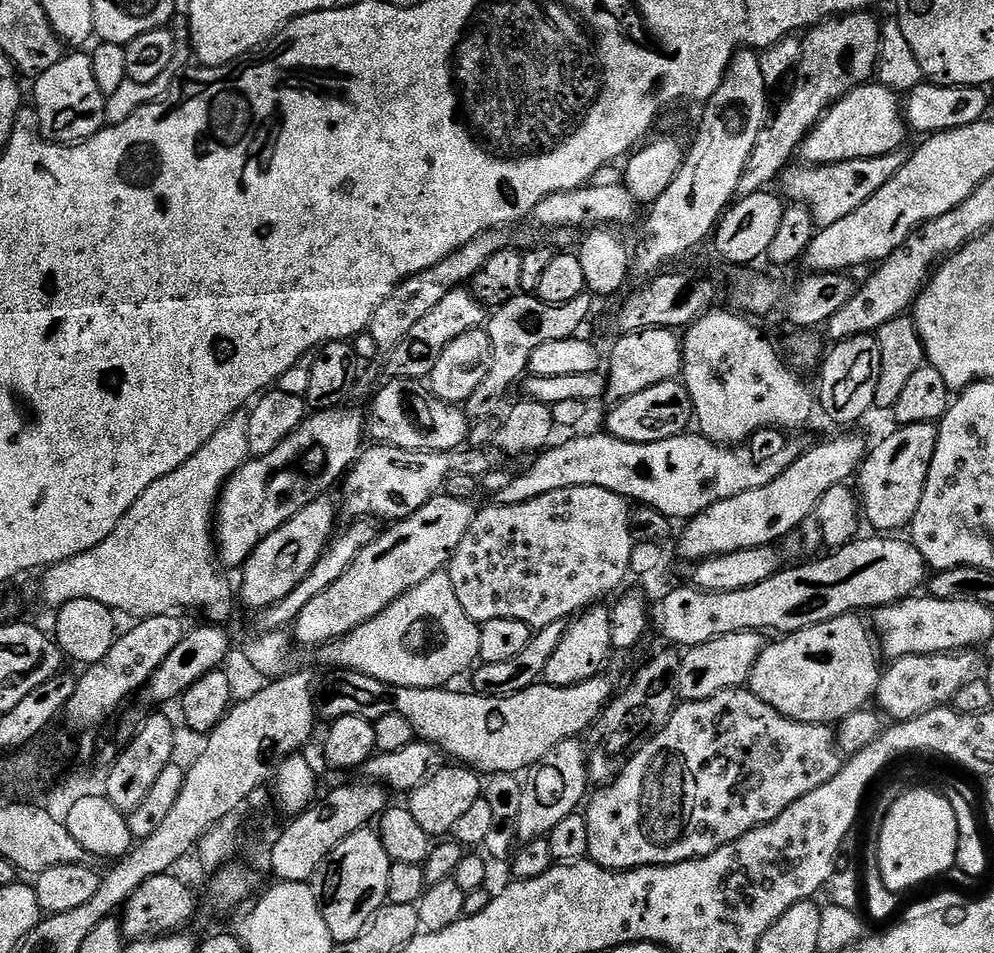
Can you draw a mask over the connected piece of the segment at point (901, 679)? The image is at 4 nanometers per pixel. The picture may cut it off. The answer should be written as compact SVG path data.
M965 650L955 654L918 654L893 660L881 671L874 695L875 703L892 722L912 720L923 712L951 705L954 694L958 694L958 690L973 679L976 660L972 655L971 651Z

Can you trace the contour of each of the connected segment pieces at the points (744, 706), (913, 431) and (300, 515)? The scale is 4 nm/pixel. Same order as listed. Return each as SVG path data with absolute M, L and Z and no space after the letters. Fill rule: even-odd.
M747 687L731 688L722 694L714 694L714 698L689 700L681 703L659 731L651 738L645 739L643 744L645 744L646 750L642 750L644 756L640 760L650 758L650 762L648 762L650 766L644 772L640 788L615 788L609 782L599 790L593 791L587 801L586 815L590 830L588 856L591 863L600 868L614 872L626 872L634 868L651 868L677 864L683 860L697 860L703 856L714 854L722 846L750 834L750 830L774 822L774 818L778 818L778 814L782 814L782 810L786 810L794 802L798 802L798 798L806 798L806 794L810 794L810 790L818 790L818 786L826 786L826 782L830 782L830 778L834 778L834 774L838 774L838 770L845 761L845 757L840 751L835 727L827 724L815 724L814 722L803 724L797 720L786 718L778 710L774 710L766 702L762 702L762 698L755 696Z
M905 424L895 429L876 449L865 455L863 464L858 469L858 496L862 501L862 516L873 524L880 534L896 534L899 528L907 529L911 525L914 514L918 510L918 502L922 502L924 487L928 481L928 471L934 458L934 450L938 442L939 427L936 424Z
M325 494L318 497L314 502L310 502L301 512L296 512L294 518L290 518L281 528L274 530L274 534L267 536L252 551L250 558L242 565L244 577L240 580L240 596L244 599L246 607L254 608L254 610L274 607L276 603L282 602L310 574L312 568L318 562L320 556L323 555L325 549L327 549L330 541L333 539L334 533L337 531L336 508L332 505L332 498L331 495Z

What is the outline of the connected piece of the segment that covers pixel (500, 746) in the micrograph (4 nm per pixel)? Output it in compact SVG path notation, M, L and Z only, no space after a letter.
M344 670L337 680L332 680L318 704L318 712L325 721L331 722L343 716L361 716L376 721L386 714L398 714L410 722L413 733L423 743L435 746L441 753L453 756L453 761L479 770L484 774L494 772L523 773L523 768L531 769L539 764L554 746L563 740L575 740L583 737L587 728L591 729L600 718L600 713L608 707L613 699L612 684L604 674L590 678L581 684L559 688L547 682L541 682L509 696L477 696L471 690L465 692L447 692L447 687L439 688L403 688L382 682L378 678L370 678L361 672Z

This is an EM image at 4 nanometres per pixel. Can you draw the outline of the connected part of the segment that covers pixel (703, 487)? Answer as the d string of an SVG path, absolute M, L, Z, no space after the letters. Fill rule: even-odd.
M601 434L576 436L565 444L558 444L539 453L535 457L536 462L521 476L513 475L510 486L495 492L495 503L518 506L522 502L530 502L530 498L542 498L542 494L550 494L554 490L598 486L602 490L617 492L629 502L637 500L644 504L640 506L647 506L665 518L687 522L726 498L734 498L778 478L806 450L805 445L800 445L798 441L788 440L784 448L773 454L772 461L765 468L759 468L752 461L747 447L716 444L699 434L675 436L649 444L622 442Z

